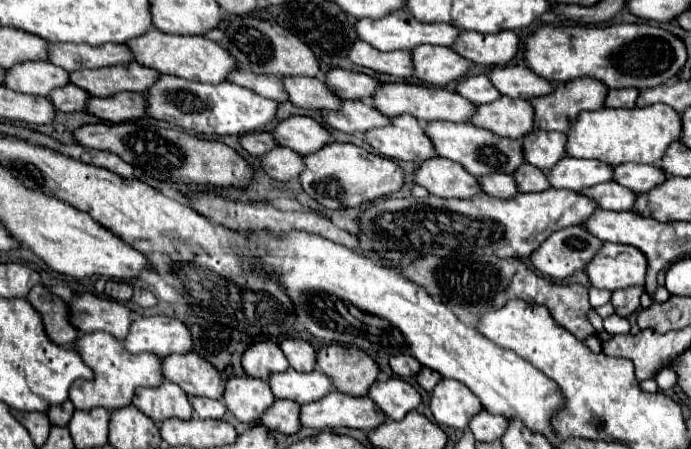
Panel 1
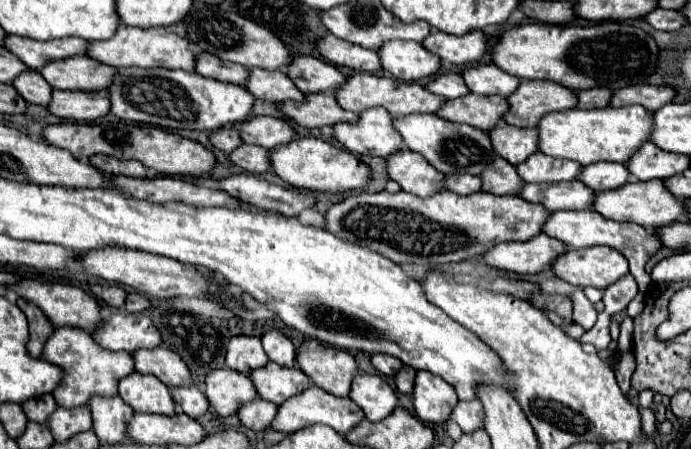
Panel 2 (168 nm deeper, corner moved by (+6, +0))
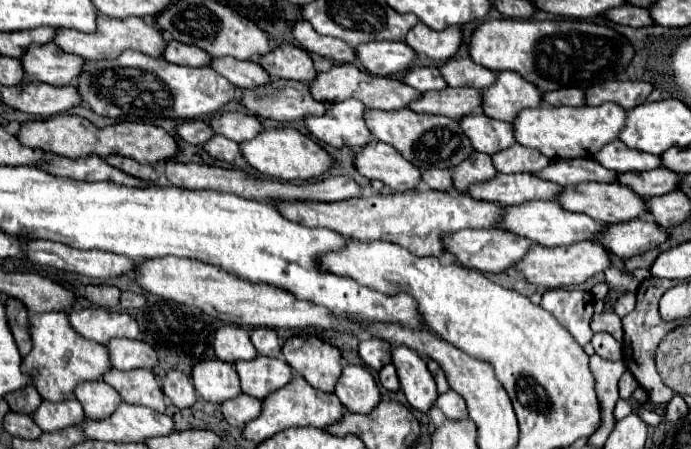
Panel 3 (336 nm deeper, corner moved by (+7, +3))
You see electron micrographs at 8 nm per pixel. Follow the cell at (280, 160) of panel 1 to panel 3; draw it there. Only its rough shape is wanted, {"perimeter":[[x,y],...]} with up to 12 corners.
{"perimeter":[[214,135],[202,149],[222,161],[240,157],[238,143]]}

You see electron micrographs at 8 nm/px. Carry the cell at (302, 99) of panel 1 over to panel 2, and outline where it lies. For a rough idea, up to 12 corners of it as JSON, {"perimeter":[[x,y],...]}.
{"perimeter":[[249,70],[245,84],[259,100],[303,102],[281,70]]}

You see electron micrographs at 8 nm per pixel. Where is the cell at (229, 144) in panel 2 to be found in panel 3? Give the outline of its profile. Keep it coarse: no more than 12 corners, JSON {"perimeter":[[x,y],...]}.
{"perimeter":[[202,119],[184,121],[176,135],[192,145],[206,143],[214,133]]}

